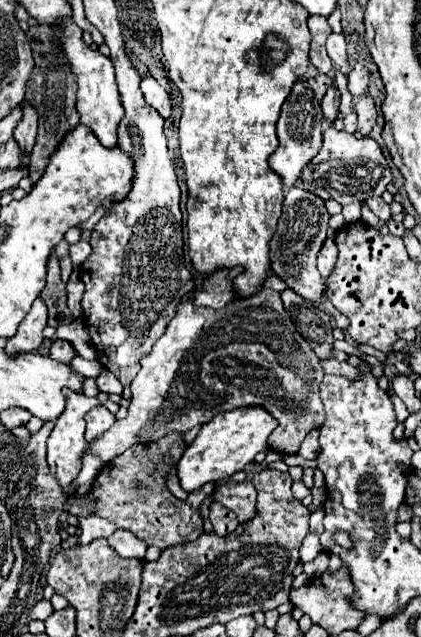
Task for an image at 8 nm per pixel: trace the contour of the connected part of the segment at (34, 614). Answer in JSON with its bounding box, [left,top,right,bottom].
[30,600,54,620]

